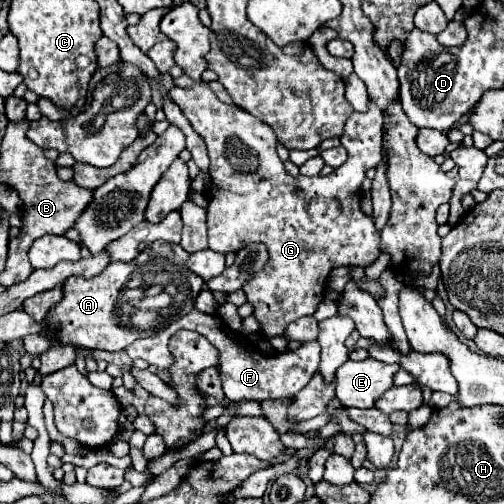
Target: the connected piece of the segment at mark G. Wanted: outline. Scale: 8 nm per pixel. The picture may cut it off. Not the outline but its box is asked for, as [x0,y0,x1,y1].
[169,82,383,338]

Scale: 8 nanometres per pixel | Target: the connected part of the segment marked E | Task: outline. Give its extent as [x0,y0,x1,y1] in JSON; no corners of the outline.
[335,358,401,408]

